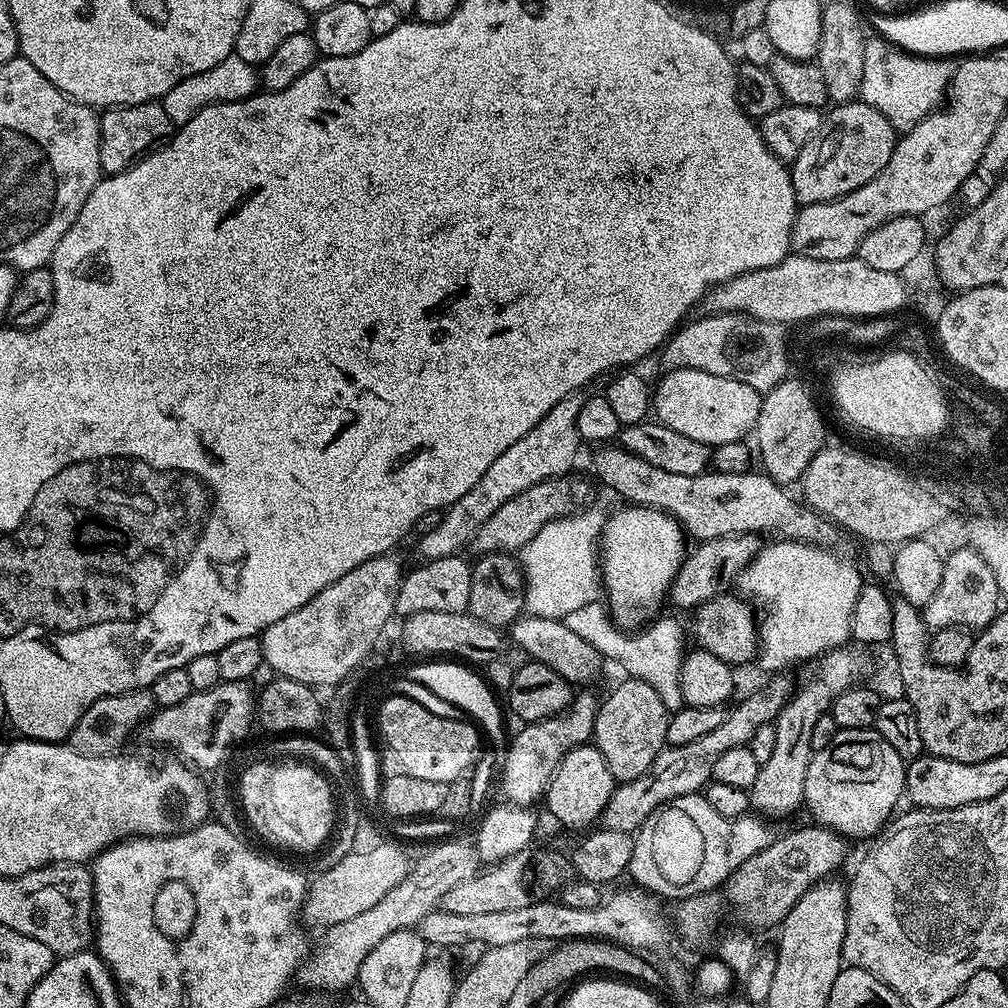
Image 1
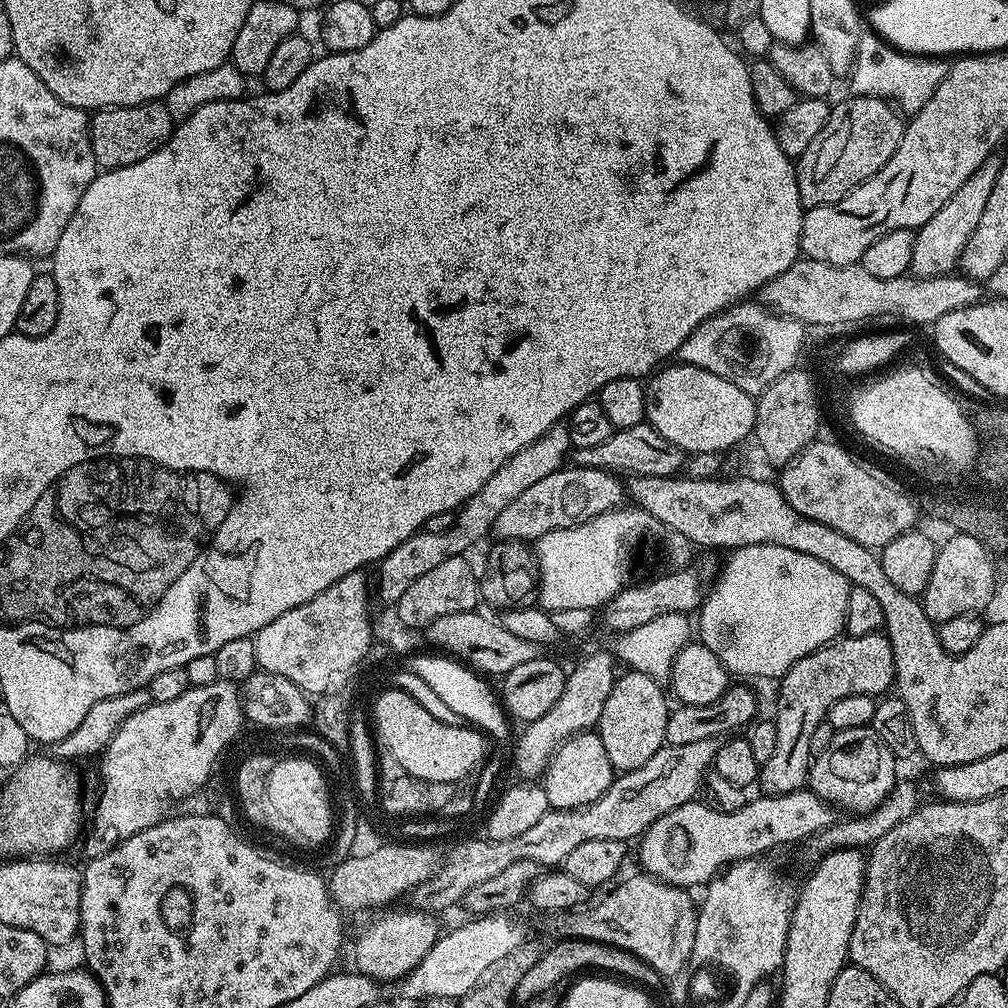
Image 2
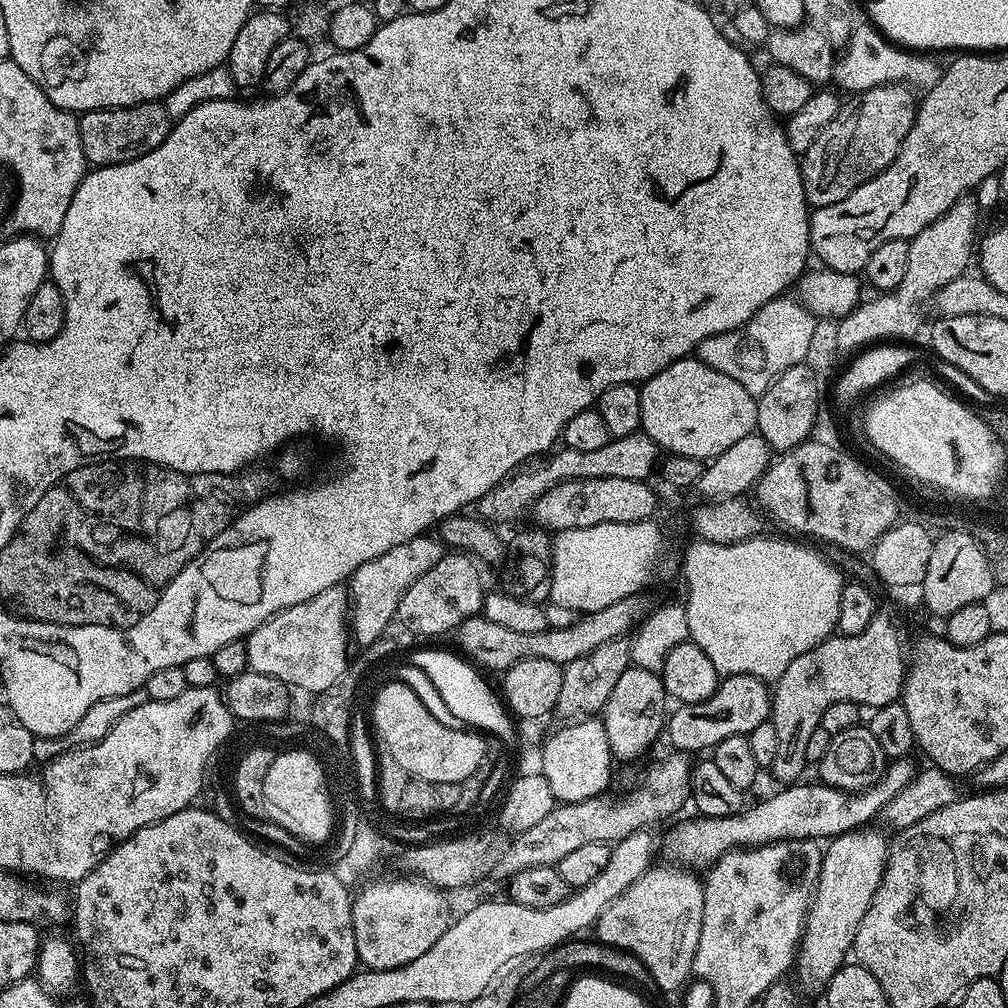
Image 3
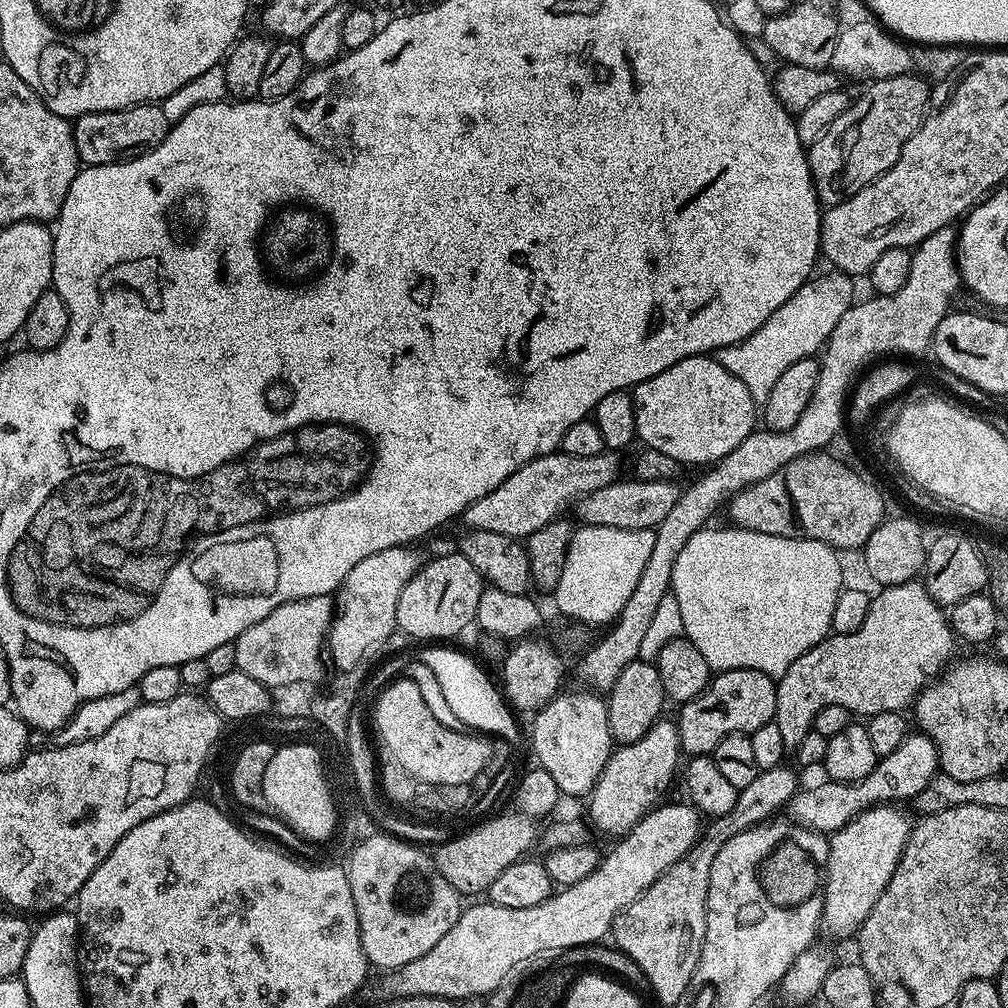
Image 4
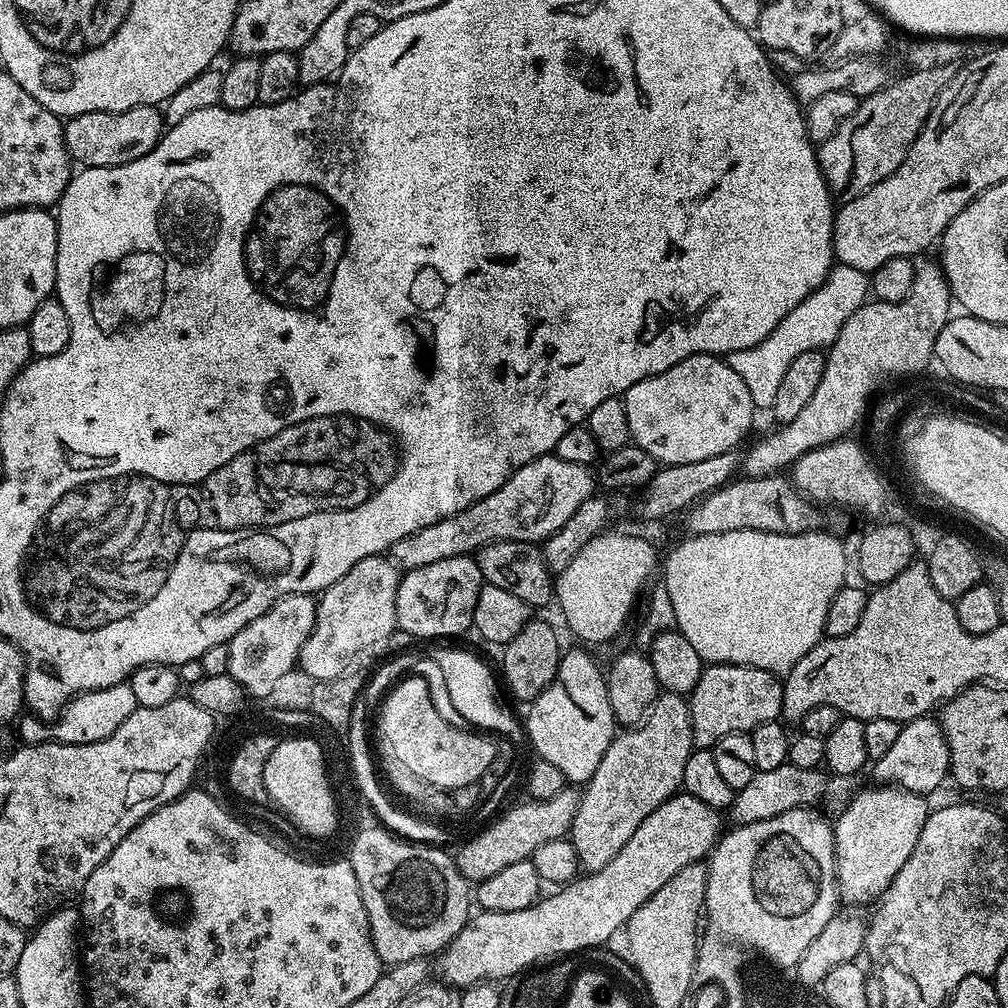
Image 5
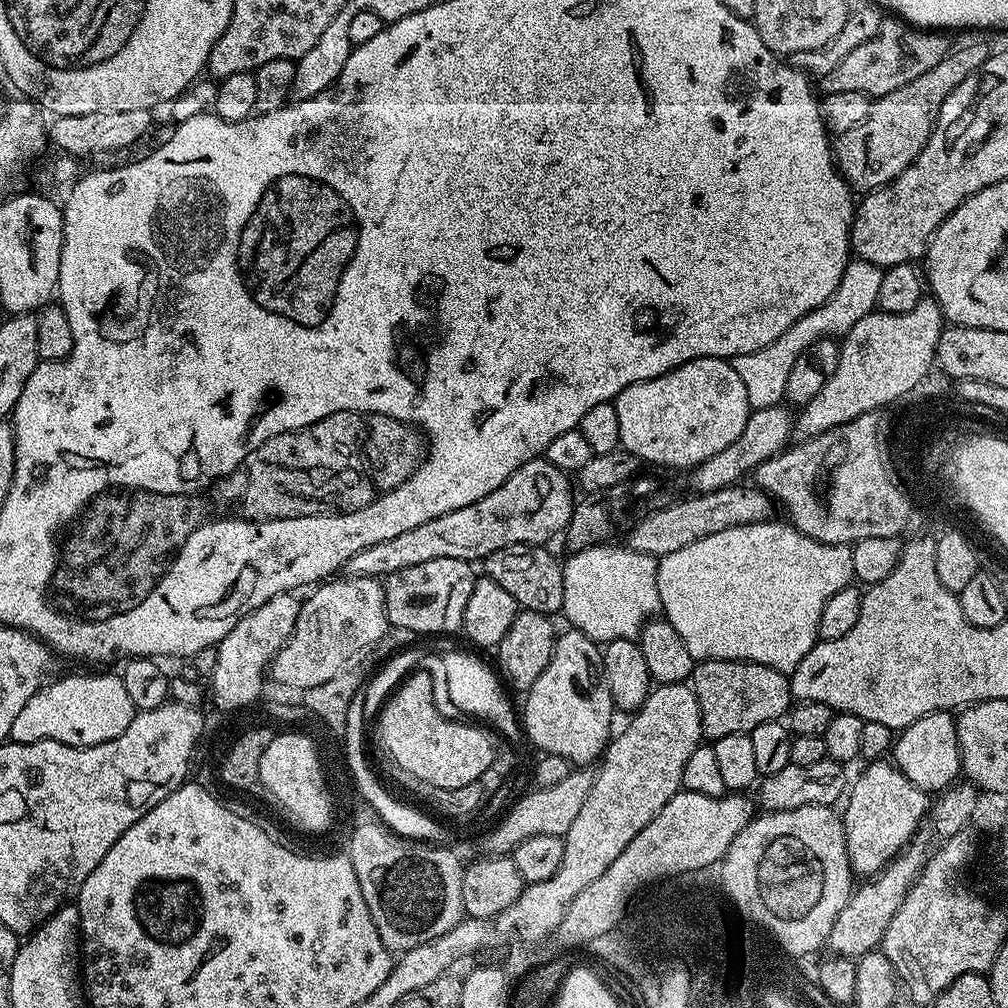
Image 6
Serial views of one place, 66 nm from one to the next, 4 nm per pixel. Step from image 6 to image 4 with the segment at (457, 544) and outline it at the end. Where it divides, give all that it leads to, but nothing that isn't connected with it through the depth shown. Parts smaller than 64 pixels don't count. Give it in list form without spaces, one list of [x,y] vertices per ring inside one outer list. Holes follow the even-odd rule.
[[[605,450],[594,454],[594,458],[574,458],[562,451],[551,452],[545,456],[535,456],[529,464],[523,464],[518,471],[510,474],[490,494],[478,498],[464,513],[462,520],[468,523],[469,529],[490,530],[494,534],[506,534],[513,538],[527,538],[534,534],[534,530],[542,530],[542,526],[557,519],[564,507],[575,505],[580,497],[590,494],[594,490],[602,490],[616,480],[621,479],[620,472],[621,453],[616,450]]]

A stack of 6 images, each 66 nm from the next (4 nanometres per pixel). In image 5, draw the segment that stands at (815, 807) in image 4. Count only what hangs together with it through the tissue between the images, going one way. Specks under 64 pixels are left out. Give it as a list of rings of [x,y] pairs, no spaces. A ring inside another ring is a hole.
[[[931,715],[919,716],[903,725],[897,740],[887,754],[882,754],[872,765],[872,776],[877,785],[903,788],[905,792],[929,794],[945,779],[949,779],[950,750],[939,719]]]

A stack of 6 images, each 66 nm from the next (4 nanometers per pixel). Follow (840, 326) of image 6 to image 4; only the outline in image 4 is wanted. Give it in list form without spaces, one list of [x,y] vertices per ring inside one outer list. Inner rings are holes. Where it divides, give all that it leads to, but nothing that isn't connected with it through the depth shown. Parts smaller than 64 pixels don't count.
[[[828,270],[825,276],[819,276],[817,275],[800,287],[794,294],[794,298],[790,298],[790,302],[786,302],[778,310],[774,310],[774,314],[770,314],[770,318],[766,318],[764,325],[758,330],[754,330],[754,334],[750,334],[750,338],[721,348],[715,353],[716,361],[722,366],[726,366],[726,370],[730,370],[730,374],[734,374],[734,378],[738,378],[738,382],[742,382],[742,386],[746,386],[746,390],[750,390],[752,399],[756,401],[757,405],[762,406],[766,402],[766,398],[770,398],[770,390],[774,390],[778,378],[782,378],[783,372],[788,367],[794,366],[794,362],[802,362],[815,357],[823,349],[824,345],[828,343],[830,334],[834,334],[834,326],[838,326],[842,314],[846,314],[846,310],[854,303],[853,277],[835,270]]]

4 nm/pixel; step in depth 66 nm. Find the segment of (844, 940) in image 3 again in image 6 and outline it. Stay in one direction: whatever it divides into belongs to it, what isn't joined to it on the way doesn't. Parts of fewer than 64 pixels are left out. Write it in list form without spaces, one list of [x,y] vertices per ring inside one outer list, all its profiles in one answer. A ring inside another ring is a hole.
[[[887,759],[871,761],[865,768],[868,769],[847,789],[848,805],[842,808],[842,819],[852,871],[857,877],[871,878],[921,831],[930,811],[930,796]]]

